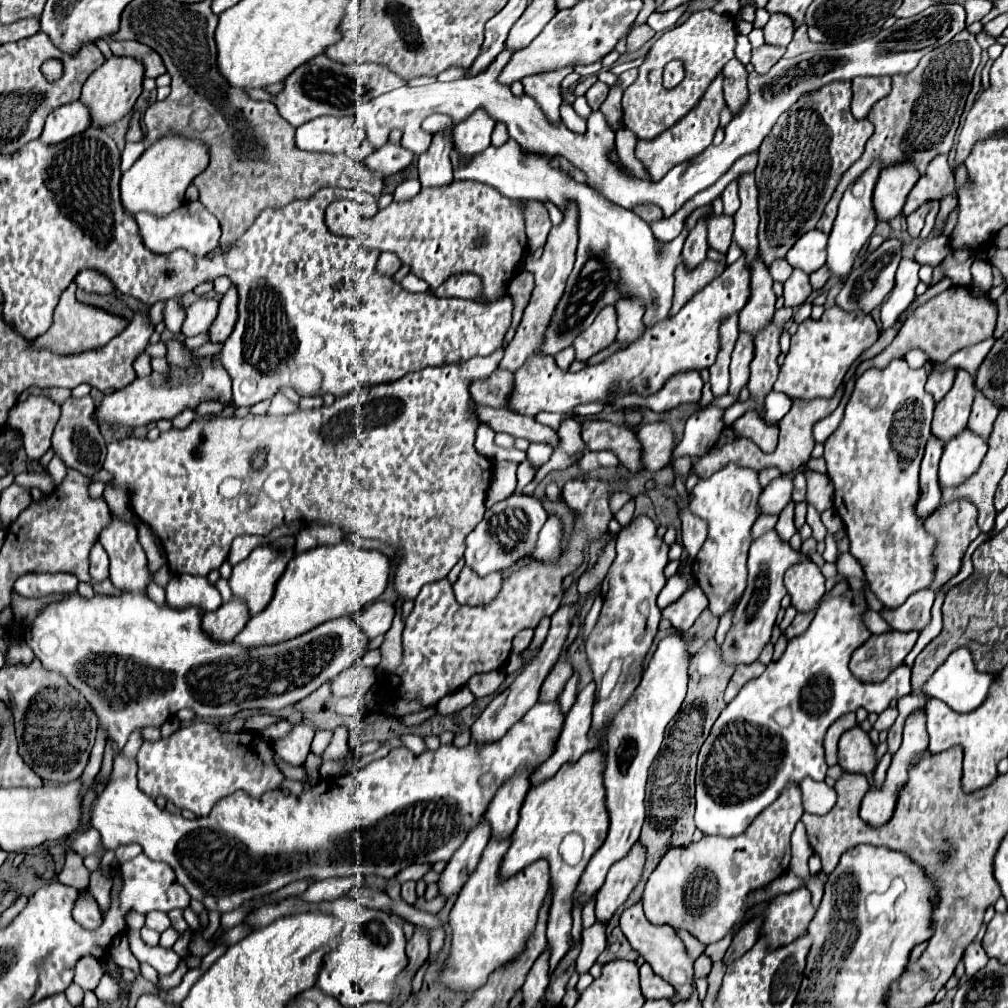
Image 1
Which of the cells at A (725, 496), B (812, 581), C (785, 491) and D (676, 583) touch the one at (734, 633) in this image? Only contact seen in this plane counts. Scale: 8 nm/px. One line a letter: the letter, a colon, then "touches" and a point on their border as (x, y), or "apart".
A: touches (747, 574)
B: touches (786, 570)
C: touches (784, 508)
D: apart

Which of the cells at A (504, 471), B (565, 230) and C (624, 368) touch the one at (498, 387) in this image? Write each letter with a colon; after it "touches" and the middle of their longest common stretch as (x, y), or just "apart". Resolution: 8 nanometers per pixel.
A: apart
B: touches (505, 369)
C: touches (509, 389)

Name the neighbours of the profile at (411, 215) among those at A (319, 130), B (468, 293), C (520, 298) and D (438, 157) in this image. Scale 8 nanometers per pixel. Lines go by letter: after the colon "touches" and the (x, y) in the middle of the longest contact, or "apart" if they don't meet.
A: apart
B: touches (463, 273)
C: touches (511, 279)
D: touches (438, 186)

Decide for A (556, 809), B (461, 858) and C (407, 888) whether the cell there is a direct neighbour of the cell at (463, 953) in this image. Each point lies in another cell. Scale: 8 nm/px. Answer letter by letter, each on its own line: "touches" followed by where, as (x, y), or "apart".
A: touches (523, 867)
B: touches (476, 865)
C: apart

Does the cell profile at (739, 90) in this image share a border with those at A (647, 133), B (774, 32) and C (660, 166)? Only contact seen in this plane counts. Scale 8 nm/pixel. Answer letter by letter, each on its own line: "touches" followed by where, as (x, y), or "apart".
A: touches (726, 63)
B: apart
C: touches (722, 89)

